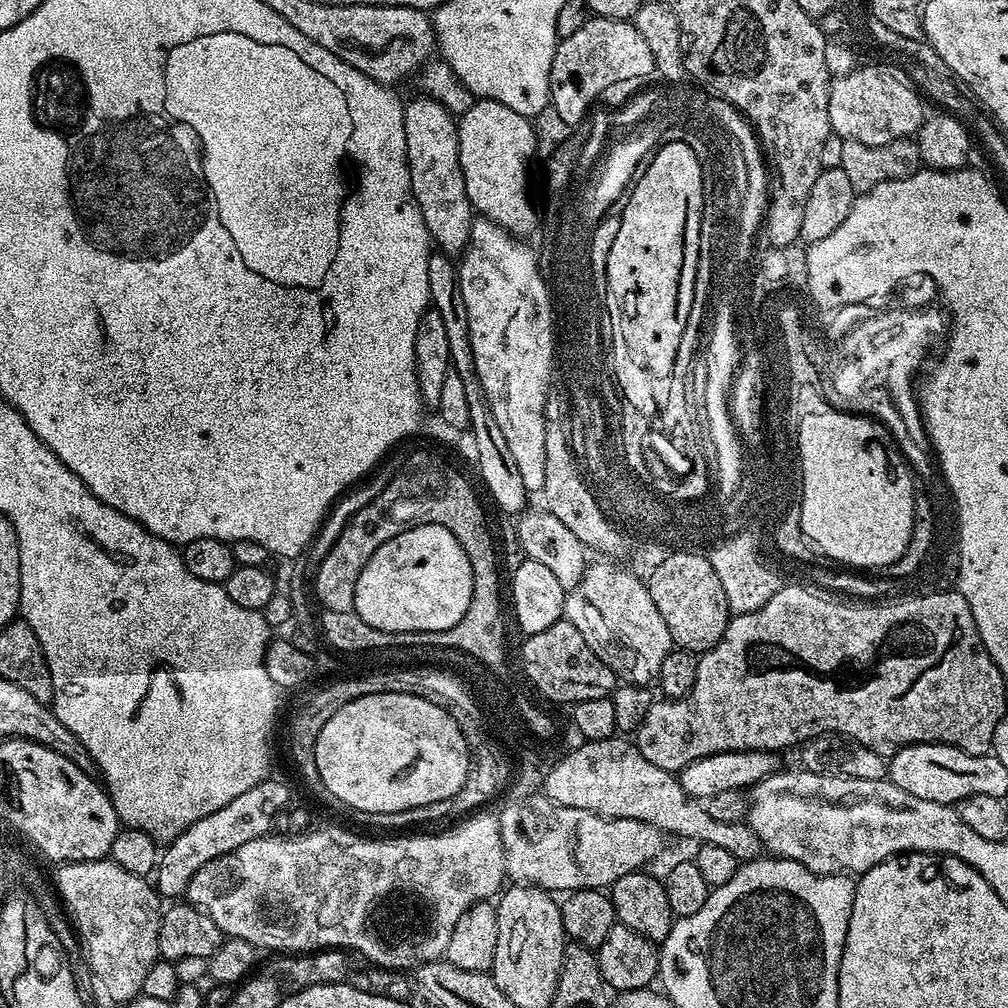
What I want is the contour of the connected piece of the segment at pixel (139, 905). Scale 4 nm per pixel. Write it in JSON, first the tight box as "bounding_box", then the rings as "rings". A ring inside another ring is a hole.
{"bounding_box":[54,858,162,1005],"rings":[[[110,858],[74,860],[71,862],[61,863],[57,868],[60,869],[57,870],[56,876],[54,874],[54,888],[76,929],[79,947],[81,949],[84,947],[84,952],[88,955],[88,957],[86,957],[86,963],[91,975],[94,977],[95,983],[98,982],[96,984],[118,1002],[127,1005],[129,1002],[135,1000],[137,996],[141,995],[142,978],[146,978],[146,970],[150,970],[150,966],[154,966],[154,962],[160,956],[160,947],[158,946],[158,930],[160,929],[160,918],[162,915],[161,897],[158,895],[155,887],[153,887],[153,885],[149,883],[145,877],[134,874],[133,872],[122,870],[122,866],[118,866]]]}

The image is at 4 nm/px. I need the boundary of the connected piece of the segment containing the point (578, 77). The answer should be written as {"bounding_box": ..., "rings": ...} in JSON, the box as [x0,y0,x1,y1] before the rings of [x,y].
{"bounding_box":[550,19,655,126],"rings":[[[589,19],[582,30],[574,30],[570,38],[556,45],[554,62],[550,66],[550,107],[558,110],[566,123],[576,126],[588,112],[588,107],[615,84],[640,80],[655,73],[654,54],[646,46],[646,38],[638,34],[635,23],[627,20]]]}

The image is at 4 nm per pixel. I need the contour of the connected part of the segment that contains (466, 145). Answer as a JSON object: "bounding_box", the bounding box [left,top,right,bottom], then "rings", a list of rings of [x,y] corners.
{"bounding_box":[456,99,538,238],"rings":[[[477,99],[468,110],[458,116],[456,133],[460,169],[473,209],[483,219],[494,221],[499,228],[505,228],[513,236],[528,238],[528,235],[532,231],[536,232],[538,228],[538,208],[532,205],[532,196],[528,193],[528,167],[536,156],[536,130],[533,121],[510,110],[510,106],[502,106],[502,102]]]}

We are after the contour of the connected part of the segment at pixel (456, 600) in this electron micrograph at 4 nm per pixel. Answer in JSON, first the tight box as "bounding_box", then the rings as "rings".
{"bounding_box":[352,524,472,632],"rings":[[[437,524],[408,526],[403,530],[397,531],[395,534],[389,535],[388,538],[389,540],[385,544],[380,542],[375,545],[371,558],[369,558],[366,566],[358,574],[358,580],[354,586],[354,600],[352,602],[356,615],[362,618],[362,622],[366,622],[378,630],[386,630],[387,632],[441,632],[442,630],[453,628],[466,614],[466,610],[470,606],[470,598],[472,597],[470,558],[466,558],[466,550],[462,550],[462,546],[458,546],[458,538],[454,538],[454,534],[450,534],[450,530],[446,530]]]}

